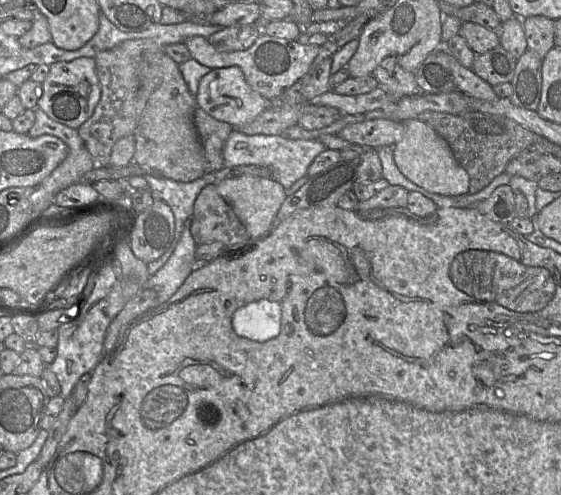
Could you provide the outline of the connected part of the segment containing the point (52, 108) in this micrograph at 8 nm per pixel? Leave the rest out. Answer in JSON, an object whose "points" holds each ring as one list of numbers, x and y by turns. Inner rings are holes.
{"points":[[80,57,68,62,53,63,41,88,42,93,37,101,37,107,52,120,78,129,93,115,101,98,101,85,94,58]]}

